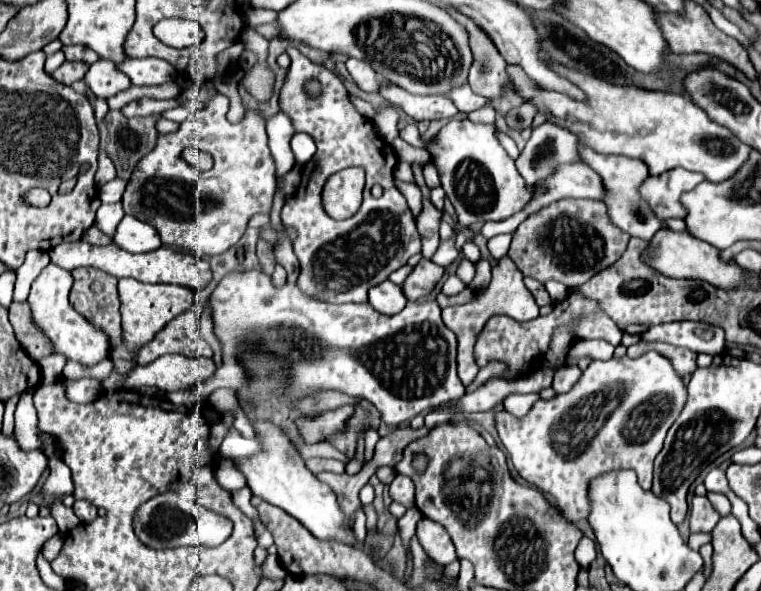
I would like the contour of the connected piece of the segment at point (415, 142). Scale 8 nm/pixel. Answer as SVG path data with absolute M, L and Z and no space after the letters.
M407 125L405 129L401 129L399 137L401 137L403 141L407 141L409 145L413 145L413 147L423 147L423 141L421 141L419 131L417 131L417 127L415 127L415 125Z

